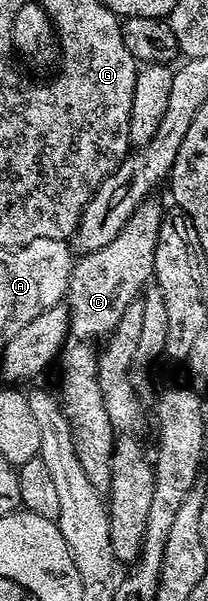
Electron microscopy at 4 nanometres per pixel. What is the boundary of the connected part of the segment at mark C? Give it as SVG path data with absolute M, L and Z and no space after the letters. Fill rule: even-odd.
M156 199L144 201L136 208L134 215L126 219L126 227L122 227L122 231L118 231L118 235L114 235L114 239L110 239L106 247L98 247L98 251L83 254L73 264L66 294L66 308L69 334L75 340L90 341L93 340L92 337L100 335L104 337L111 333L113 327L122 318L126 307L135 302L141 296L145 286L153 280L154 251L158 247L158 231L162 227L165 212L165 206L160 206Z

